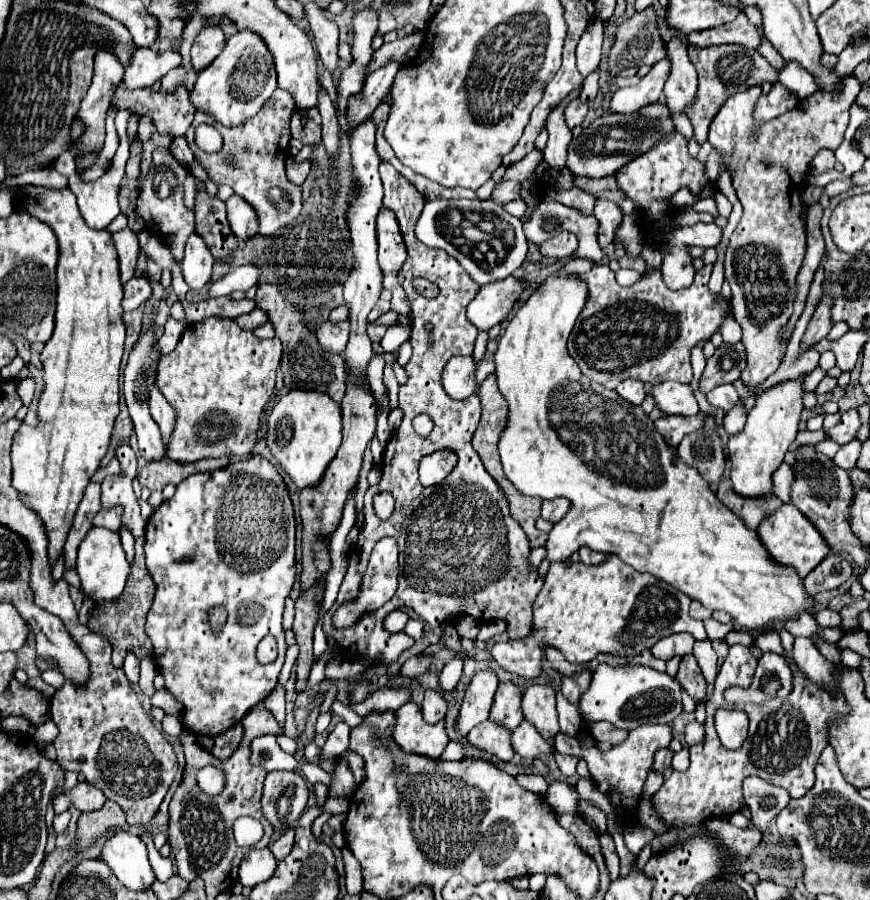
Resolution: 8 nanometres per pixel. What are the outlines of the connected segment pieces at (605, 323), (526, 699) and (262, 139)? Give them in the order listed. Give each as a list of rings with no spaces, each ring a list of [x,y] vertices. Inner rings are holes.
[[[595,264],[595,268],[587,274],[581,274],[583,280],[589,284],[589,300],[585,310],[579,314],[575,328],[569,336],[569,354],[581,368],[581,372],[591,378],[593,382],[599,382],[607,388],[615,388],[621,380],[633,378],[641,380],[645,384],[659,384],[667,380],[677,382],[691,382],[691,350],[697,342],[707,340],[707,336],[713,336],[721,330],[721,324],[725,318],[733,312],[731,300],[725,300],[721,294],[713,294],[709,290],[709,276],[711,266],[705,264],[701,270],[697,270],[695,280],[689,288],[683,290],[669,290],[663,282],[661,268],[653,268],[641,274],[641,280],[635,282],[629,288],[623,288],[615,280],[615,272],[607,264]]]
[[[531,684],[523,694],[523,716],[537,730],[551,738],[559,732],[557,726],[557,708],[555,708],[555,690],[549,684]]]
[[[277,88],[275,94],[269,98],[269,102],[263,106],[263,110],[259,110],[259,114],[255,114],[255,118],[249,118],[249,120],[243,122],[241,126],[235,126],[235,128],[225,128],[225,126],[219,126],[219,124],[215,126],[215,118],[211,118],[209,114],[197,112],[191,128],[185,132],[185,140],[187,140],[193,156],[195,156],[195,158],[199,160],[199,164],[205,168],[209,180],[211,180],[213,184],[217,184],[217,186],[221,186],[221,184],[231,186],[237,196],[241,196],[247,204],[253,206],[255,214],[257,214],[257,218],[259,218],[259,234],[263,234],[263,236],[271,236],[271,234],[275,234],[275,228],[279,230],[279,228],[291,224],[291,222],[299,216],[299,212],[301,212],[301,186],[293,184],[293,182],[287,178],[287,174],[285,174],[285,158],[287,158],[287,150],[289,150],[289,140],[291,140],[289,118],[291,118],[293,108],[295,108],[295,102],[293,102],[291,94],[287,94],[287,90]],[[199,124],[211,124],[211,126],[215,126],[215,128],[221,132],[221,136],[223,136],[223,148],[221,148],[217,154],[205,154],[205,152],[201,152],[201,150],[195,146],[195,138],[193,138],[193,136],[195,136],[195,126],[199,126]],[[271,186],[283,186],[283,188],[291,194],[291,202],[293,202],[291,210],[287,210],[287,212],[277,212],[275,208],[271,208],[269,200],[265,198],[265,194],[267,194],[267,190],[269,190]]]

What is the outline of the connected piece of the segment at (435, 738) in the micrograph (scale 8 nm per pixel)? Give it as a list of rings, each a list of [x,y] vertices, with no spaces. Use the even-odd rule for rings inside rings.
[[[407,702],[397,710],[393,738],[405,752],[425,754],[431,758],[439,758],[449,744],[445,720],[439,720],[437,724],[425,722],[417,702]]]

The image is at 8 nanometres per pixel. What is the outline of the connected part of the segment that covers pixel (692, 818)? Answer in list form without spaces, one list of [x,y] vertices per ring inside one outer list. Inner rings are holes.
[[[731,646],[729,654],[715,676],[715,688],[707,706],[707,720],[705,720],[705,744],[691,746],[691,764],[685,772],[671,772],[659,792],[651,798],[655,814],[671,826],[689,828],[699,826],[709,818],[729,816],[739,812],[745,806],[743,800],[743,780],[747,776],[759,776],[773,786],[781,786],[789,792],[791,798],[801,798],[815,782],[813,768],[829,742],[827,736],[827,722],[833,716],[839,716],[839,708],[845,704],[833,702],[825,690],[821,690],[815,682],[811,682],[805,674],[793,672],[795,688],[789,698],[785,700],[767,700],[763,704],[739,704],[741,710],[749,716],[749,736],[739,750],[727,750],[717,736],[715,730],[715,712],[719,708],[727,708],[723,700],[723,690],[729,686],[749,686],[753,672],[757,668],[757,656],[751,648],[745,646]]]

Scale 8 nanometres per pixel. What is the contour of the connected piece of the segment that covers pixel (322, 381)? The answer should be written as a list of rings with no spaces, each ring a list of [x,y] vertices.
[[[263,284],[257,290],[255,302],[259,308],[269,312],[269,318],[277,330],[277,336],[283,342],[283,380],[289,388],[301,390],[321,390],[327,392],[337,404],[341,404],[345,394],[345,360],[339,354],[327,354],[313,332],[309,332],[303,324],[303,316],[297,306],[291,304],[273,284]]]

